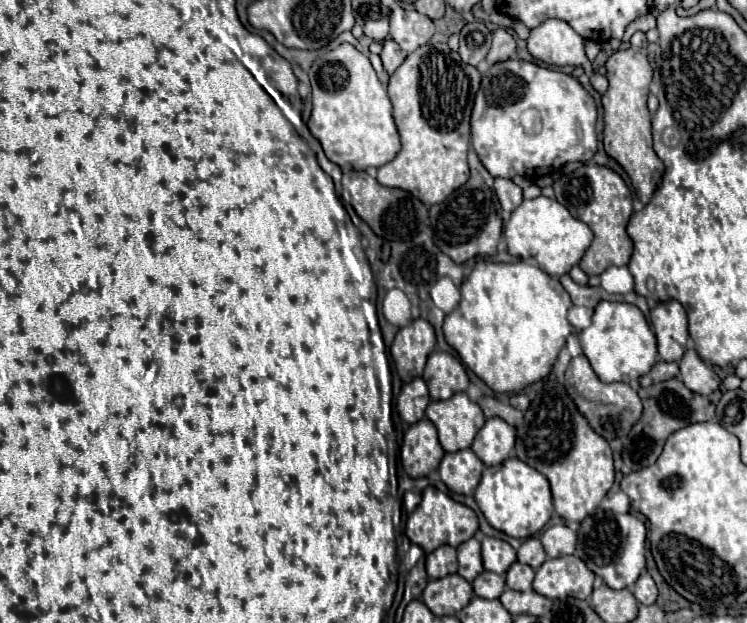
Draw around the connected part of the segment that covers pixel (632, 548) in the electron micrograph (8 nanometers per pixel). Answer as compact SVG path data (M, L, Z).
M602 510L580 524L576 556L580 556L580 560L584 560L584 564L588 564L588 568L592 568L592 572L596 572L596 576L600 576L610 588L622 590L630 588L646 568L644 540L646 528L636 516Z

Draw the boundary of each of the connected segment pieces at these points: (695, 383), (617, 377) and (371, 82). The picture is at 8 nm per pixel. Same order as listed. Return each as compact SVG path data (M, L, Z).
M688 350L682 356L682 360L680 360L680 374L682 374L682 382L686 384L686 388L696 392L696 394L702 394L702 396L710 396L720 386L720 378L696 354L696 350Z
M600 302L594 310L592 324L586 330L578 332L578 340L596 376L600 376L600 380L604 380L606 384L636 380L648 374L650 368L658 362L656 336L642 312L632 304Z
M350 44L322 54L308 72L312 84L312 116L308 128L318 138L330 162L342 170L380 168L400 152L400 134L392 120L392 104L385 86L380 84L368 56Z

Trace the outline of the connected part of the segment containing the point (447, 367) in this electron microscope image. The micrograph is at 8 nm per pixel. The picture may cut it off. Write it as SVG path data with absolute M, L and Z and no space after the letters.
M432 352L422 378L428 384L432 400L448 400L456 392L464 392L470 384L460 360L448 352Z

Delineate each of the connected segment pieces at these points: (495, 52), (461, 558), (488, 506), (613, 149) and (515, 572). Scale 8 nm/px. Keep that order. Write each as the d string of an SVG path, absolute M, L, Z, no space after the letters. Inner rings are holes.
M498 28L492 34L492 48L486 56L488 66L498 64L500 60L510 60L516 54L516 42L512 38L512 34L506 28Z
M470 538L468 542L458 546L458 574L464 580L472 582L482 570L484 566L480 556L480 542L476 538Z
M510 458L500 466L486 468L474 492L474 498L492 528L520 540L538 534L548 524L554 512L548 480L518 458Z
M636 48L618 50L606 62L606 78L608 78L608 92L602 96L604 106L604 150L610 158L614 158L630 176L632 188L642 204L652 200L652 194L658 190L664 164L652 150L652 132L650 132L650 112L646 108L648 86L652 82L652 66L644 52Z
M514 562L506 572L506 586L516 592L530 592L534 582L534 570L526 564Z

